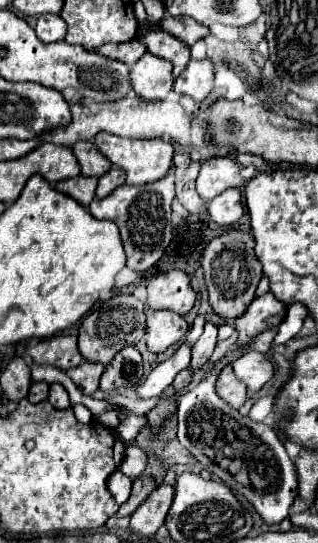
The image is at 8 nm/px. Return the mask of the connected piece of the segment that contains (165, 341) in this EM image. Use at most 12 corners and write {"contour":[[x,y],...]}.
{"contour":[[148,311],[146,345],[164,353],[188,333],[172,311]]}

